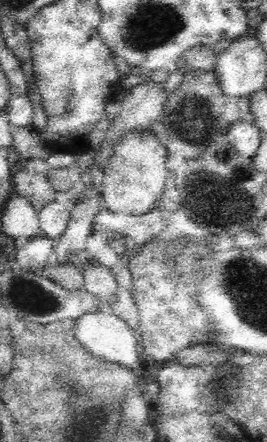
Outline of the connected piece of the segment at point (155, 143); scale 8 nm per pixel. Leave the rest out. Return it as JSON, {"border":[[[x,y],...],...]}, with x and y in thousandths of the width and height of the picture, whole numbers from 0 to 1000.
{"border":[[[558,290],[487,294],[457,303],[427,326],[423,348],[386,380],[375,446],[412,480],[472,475],[487,484],[562,480],[618,432],[633,342]]]}

